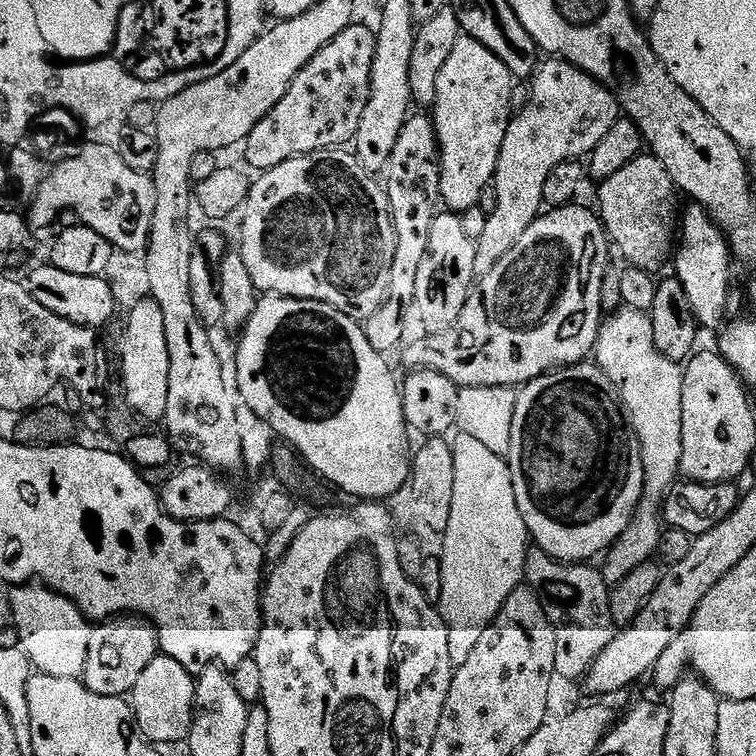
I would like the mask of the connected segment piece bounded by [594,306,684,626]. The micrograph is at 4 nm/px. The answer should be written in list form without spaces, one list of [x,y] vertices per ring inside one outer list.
[[[620,306],[620,309],[612,317],[605,319],[600,325],[600,336],[596,340],[594,349],[595,363],[610,379],[615,382],[620,390],[620,397],[624,403],[624,411],[627,412],[632,428],[636,431],[636,437],[640,443],[642,454],[642,466],[644,467],[644,494],[639,500],[639,506],[632,516],[630,526],[620,535],[619,539],[610,547],[603,557],[604,564],[600,569],[603,578],[610,586],[610,610],[612,611],[612,623],[617,626],[627,626],[636,620],[636,616],[642,611],[648,599],[654,594],[654,590],[661,580],[661,569],[656,569],[652,564],[645,564],[659,551],[661,527],[660,511],[668,492],[680,470],[680,455],[682,454],[682,382],[684,381],[684,369],[677,361],[666,358],[654,346],[654,326],[651,315],[643,308],[630,308]]]

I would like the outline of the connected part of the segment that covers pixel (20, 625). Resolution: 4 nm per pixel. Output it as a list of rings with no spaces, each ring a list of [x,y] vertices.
[[[16,586],[11,589],[12,624],[20,635],[20,645],[25,654],[32,660],[33,669],[37,673],[54,678],[70,678],[80,680],[88,665],[88,647],[91,644],[93,625],[88,617],[83,616],[73,600],[53,592],[43,586]]]

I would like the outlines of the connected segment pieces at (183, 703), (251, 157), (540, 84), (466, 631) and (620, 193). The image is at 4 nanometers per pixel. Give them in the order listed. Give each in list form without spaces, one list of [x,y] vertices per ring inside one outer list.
[[[158,654],[142,678],[138,678],[138,686],[134,686],[130,694],[130,703],[136,713],[136,727],[145,740],[151,740],[157,746],[183,745],[192,733],[196,717],[196,680],[193,673],[174,662],[174,658]]]
[[[353,22],[338,38],[322,46],[290,82],[282,102],[254,126],[242,145],[249,169],[267,170],[290,162],[290,158],[336,150],[355,141],[362,114],[366,114],[370,102],[376,54],[376,32],[360,23]]]
[[[559,58],[545,61],[531,77],[532,97],[528,105],[524,112],[517,111],[509,119],[498,144],[498,166],[494,177],[498,206],[487,213],[486,230],[482,238],[475,240],[474,270],[477,277],[490,274],[490,270],[494,270],[494,266],[514,250],[518,238],[522,238],[536,217],[541,215],[546,178],[550,178],[550,173],[568,160],[580,160],[591,154],[622,116],[612,89],[599,84],[594,77],[570,62]]]
[[[457,431],[450,443],[454,458],[454,498],[448,528],[442,534],[444,556],[439,557],[442,598],[438,611],[448,625],[450,658],[458,666],[470,658],[474,646],[478,646],[478,638],[492,625],[506,598],[521,587],[530,537],[514,498],[507,459],[465,432]]]
[[[641,154],[636,156],[628,165],[618,170],[613,177],[608,177],[599,185],[600,208],[598,215],[604,221],[604,228],[610,234],[611,243],[628,259],[627,263],[643,272],[659,273],[664,263],[669,263],[678,240],[678,208],[676,212],[676,196],[678,189],[675,182],[666,174],[666,166],[657,156]]]

